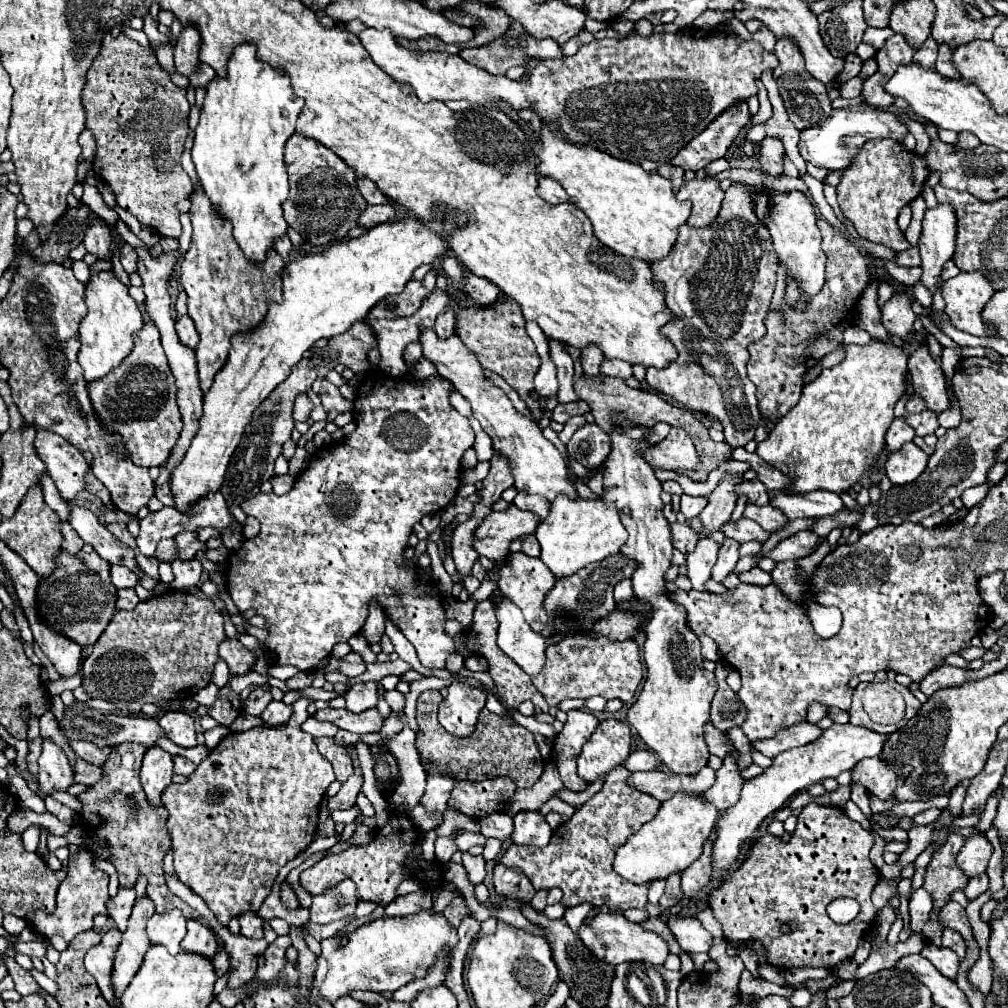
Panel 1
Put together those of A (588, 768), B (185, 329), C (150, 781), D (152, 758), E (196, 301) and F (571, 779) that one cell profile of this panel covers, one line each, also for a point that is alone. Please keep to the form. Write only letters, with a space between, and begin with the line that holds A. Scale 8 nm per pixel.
A
B
C D
E
F

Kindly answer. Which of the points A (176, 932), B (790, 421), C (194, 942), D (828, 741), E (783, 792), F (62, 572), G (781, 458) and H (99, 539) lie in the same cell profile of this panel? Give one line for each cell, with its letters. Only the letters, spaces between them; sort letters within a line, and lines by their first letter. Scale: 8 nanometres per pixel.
A
B G
C
D E
F
H

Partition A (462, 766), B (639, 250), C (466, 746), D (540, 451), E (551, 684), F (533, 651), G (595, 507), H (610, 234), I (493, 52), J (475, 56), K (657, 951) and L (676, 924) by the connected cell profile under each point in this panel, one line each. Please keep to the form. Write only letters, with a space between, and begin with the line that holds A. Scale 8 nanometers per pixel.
A C
B H
D
E
F
G
I J
K
L

